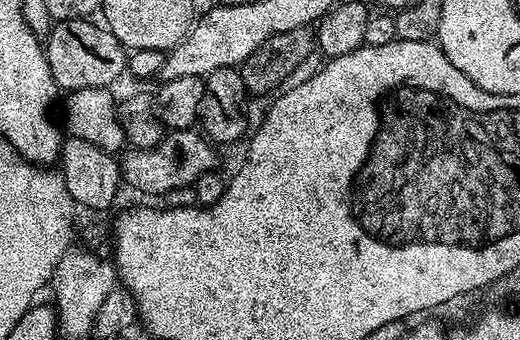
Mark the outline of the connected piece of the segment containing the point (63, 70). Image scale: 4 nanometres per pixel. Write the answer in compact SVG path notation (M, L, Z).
M95 19L78 20L57 20L49 30L46 43L44 44L44 53L50 62L50 74L54 78L57 89L65 93L86 90L87 88L108 88L121 75L126 72L126 49L123 44L114 38L114 34L103 23Z

